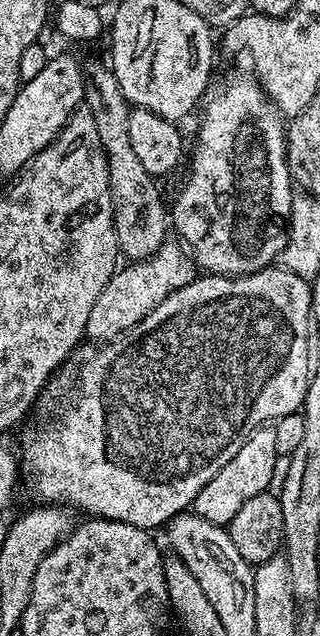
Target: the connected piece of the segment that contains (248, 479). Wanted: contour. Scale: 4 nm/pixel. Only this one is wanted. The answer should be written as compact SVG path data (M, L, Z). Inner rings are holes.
M274 425L262 426L245 444L241 444L241 452L237 452L237 456L233 456L233 460L229 460L229 464L225 464L225 468L221 468L221 472L217 472L217 476L213 476L213 480L209 480L209 484L205 484L201 492L197 492L193 503L194 514L209 520L209 524L226 528L253 496L272 489L271 481L274 478L276 481L275 465L278 462L281 462L281 456L277 452L277 432Z

